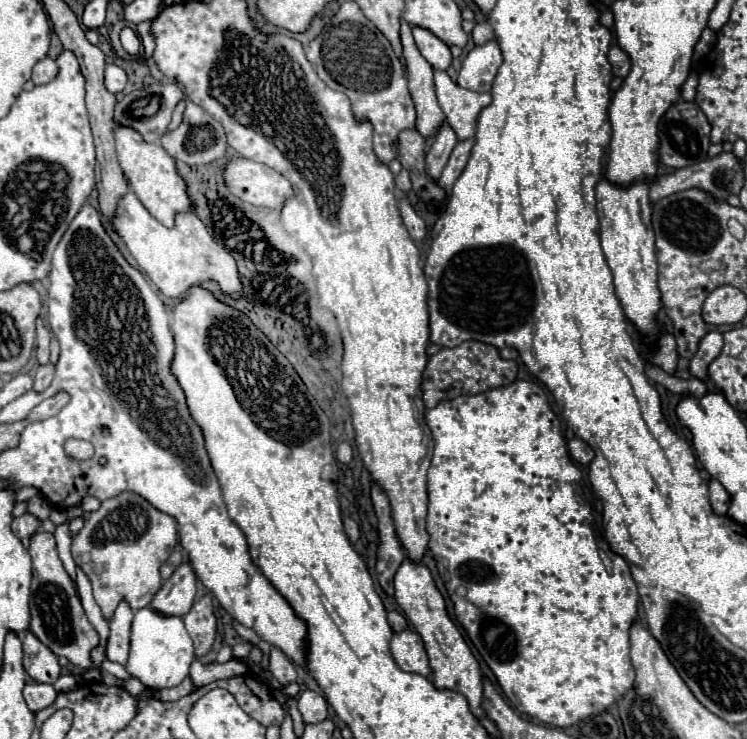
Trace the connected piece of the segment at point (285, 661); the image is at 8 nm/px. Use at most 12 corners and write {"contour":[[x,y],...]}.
{"contour":[[275,646],[269,670],[283,686],[297,678],[293,662]]}

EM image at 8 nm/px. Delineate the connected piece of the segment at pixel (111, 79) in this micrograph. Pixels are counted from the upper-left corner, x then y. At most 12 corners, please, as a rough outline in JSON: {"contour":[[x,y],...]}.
{"contour":[[121,66],[105,68],[105,86],[111,94],[121,92],[127,74]]}

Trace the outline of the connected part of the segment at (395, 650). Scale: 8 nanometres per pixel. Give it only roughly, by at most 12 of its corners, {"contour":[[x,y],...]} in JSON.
{"contour":[[395,632],[391,654],[401,670],[431,674],[423,640]]}

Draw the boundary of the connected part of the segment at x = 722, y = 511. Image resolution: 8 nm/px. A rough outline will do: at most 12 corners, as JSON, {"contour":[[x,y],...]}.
{"contour":[[717,480],[709,482],[711,508],[719,516],[729,510],[729,492]]}

